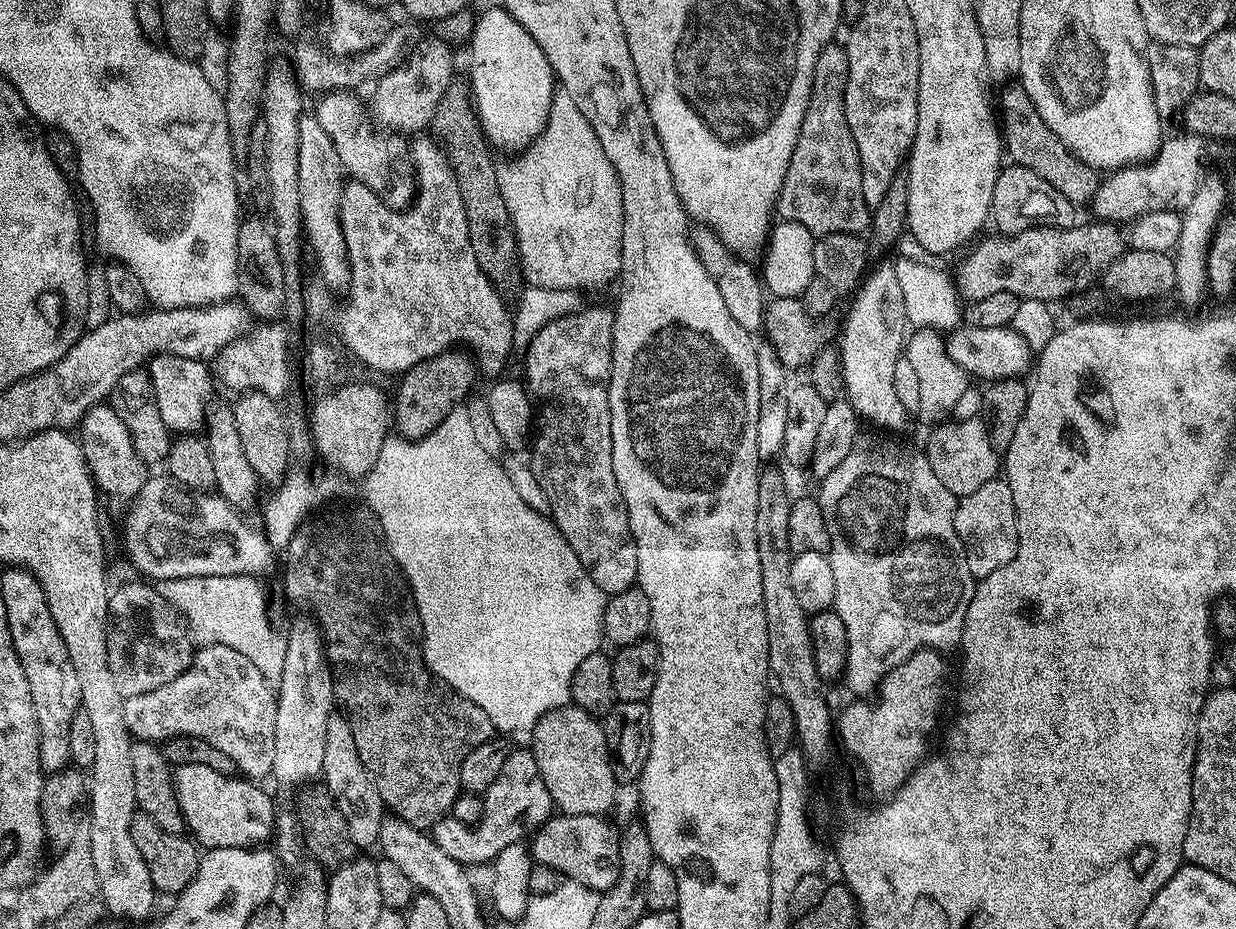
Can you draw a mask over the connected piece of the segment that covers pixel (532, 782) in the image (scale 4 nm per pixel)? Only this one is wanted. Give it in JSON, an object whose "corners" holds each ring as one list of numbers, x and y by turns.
{"corners":[[527,747,509,751,505,765,483,793,482,799,484,812,477,824,464,824,449,814,433,824,430,829,432,841,449,858,454,858,454,862,465,866,491,865,496,855,506,850,506,846,521,843,525,837,537,831,545,821,551,819,554,812,554,805,538,770,537,760,531,749]]}

